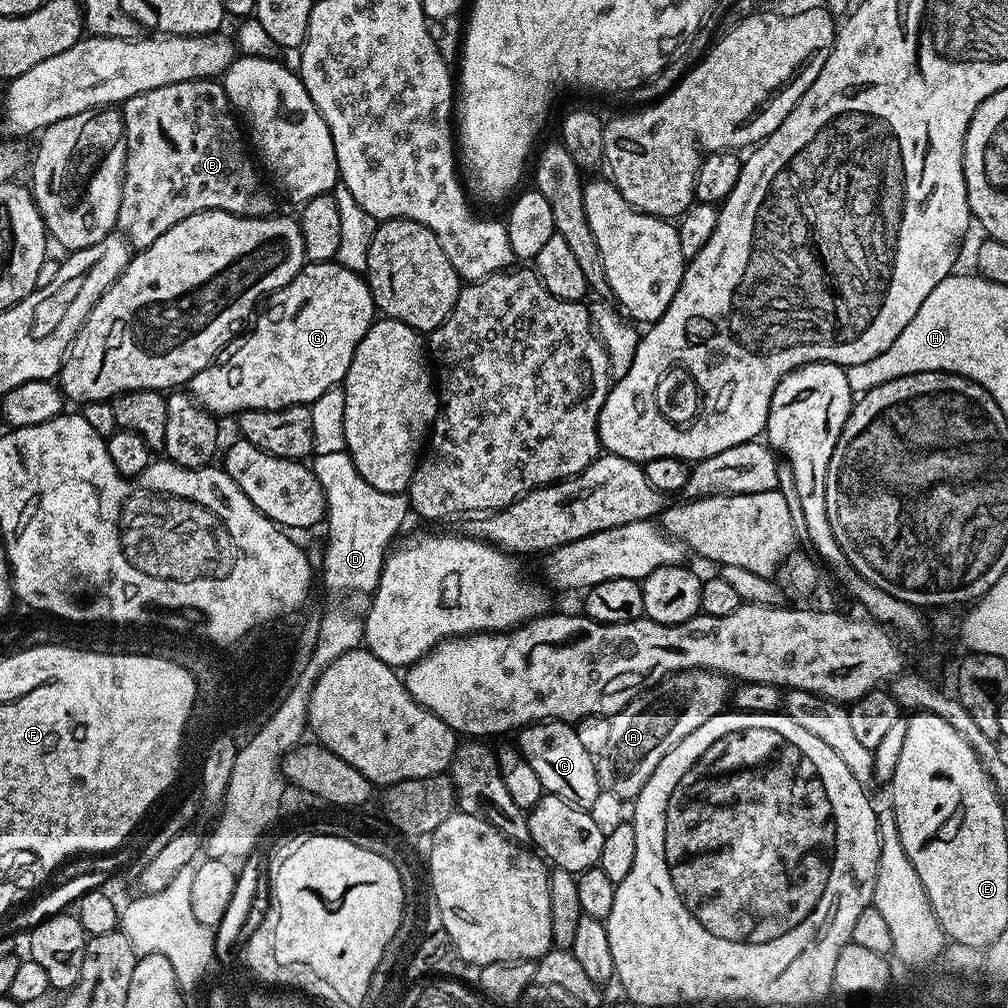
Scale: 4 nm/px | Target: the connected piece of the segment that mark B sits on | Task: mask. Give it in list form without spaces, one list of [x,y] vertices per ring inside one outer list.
[[[215,79],[187,80],[158,86],[158,90],[146,90],[146,94],[124,101],[122,115],[126,162],[116,228],[133,249],[149,248],[170,226],[178,226],[178,222],[190,218],[190,214],[232,212],[236,216],[270,216],[277,211],[267,186],[260,181],[261,169],[246,143],[241,121],[234,115],[223,83]]]

